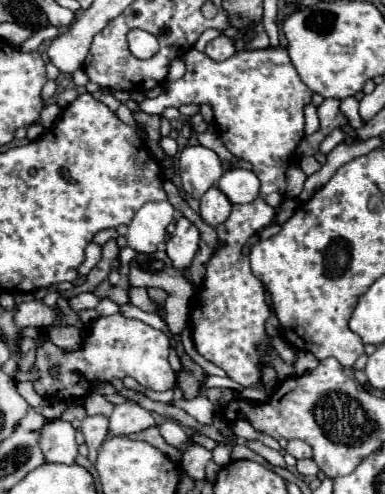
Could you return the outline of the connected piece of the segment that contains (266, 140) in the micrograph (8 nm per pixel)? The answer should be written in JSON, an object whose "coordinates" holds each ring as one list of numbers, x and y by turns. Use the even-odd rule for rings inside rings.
{"coordinates":[[195,48,189,50,183,56,187,64,187,72,181,80,167,82,167,92,157,98,145,98,139,106,147,114,163,114,167,106,179,108,181,104,209,104,213,106,213,118,221,130,221,138,231,154,235,154,241,160,247,160,253,166,253,172,257,174,261,182,261,198,277,208,283,202,285,190,287,190,287,170,295,158,295,150,299,142,305,136,305,120,303,120,303,106,311,102,311,90,301,82,295,66,291,64,291,58,285,48,263,48,263,50,247,50,237,52,229,60,213,62,203,52,197,52]]}

